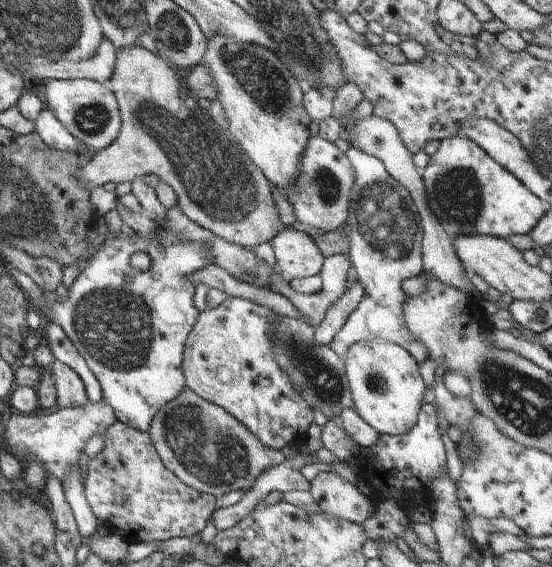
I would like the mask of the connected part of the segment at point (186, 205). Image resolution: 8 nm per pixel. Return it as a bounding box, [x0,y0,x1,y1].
[79,45,285,249]

